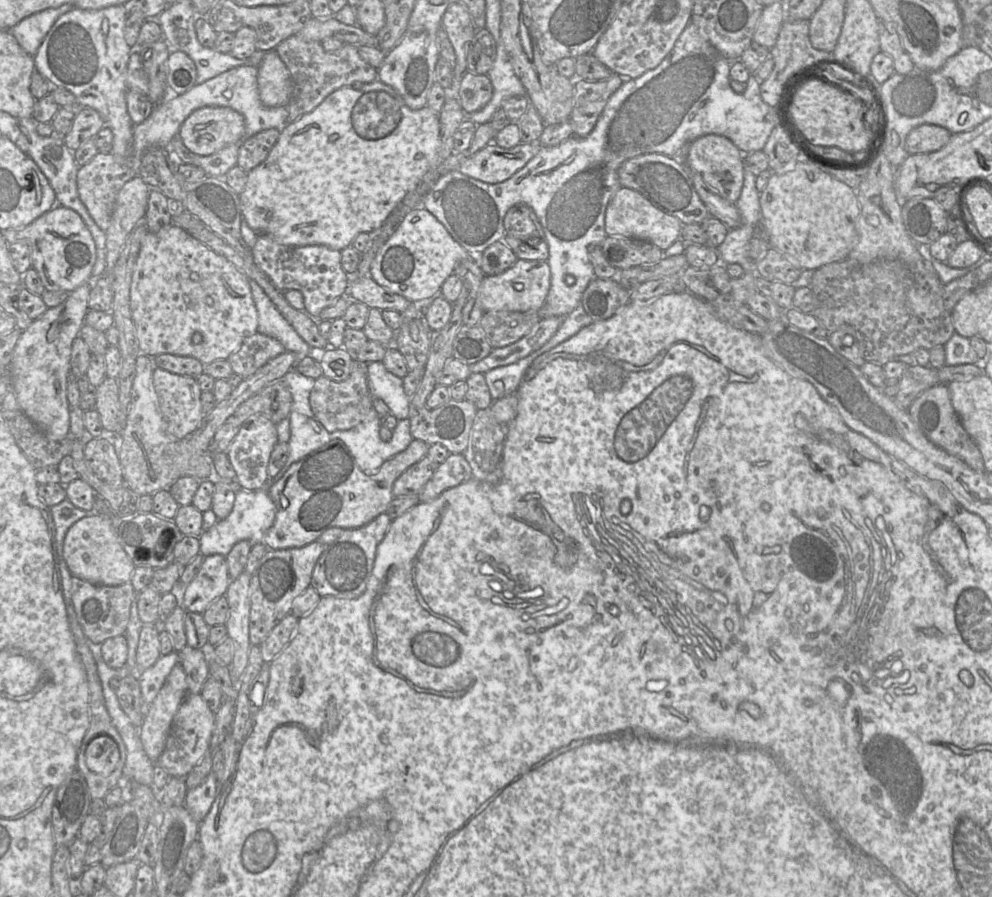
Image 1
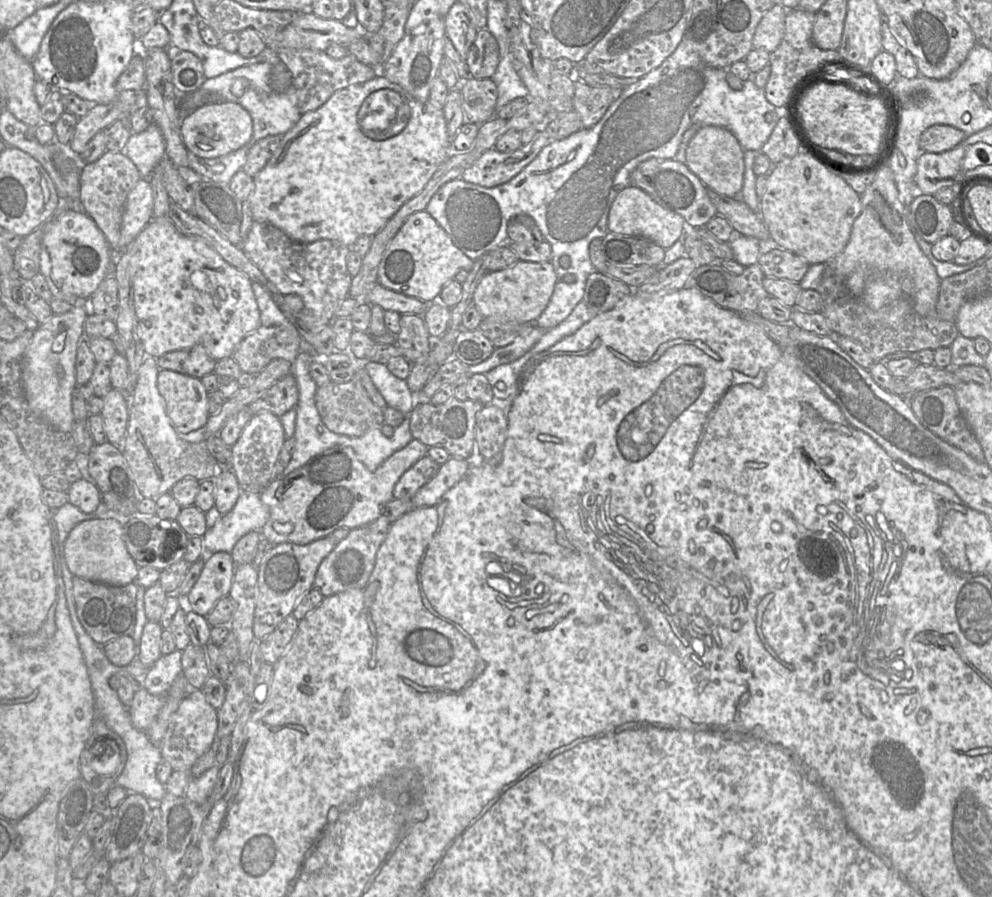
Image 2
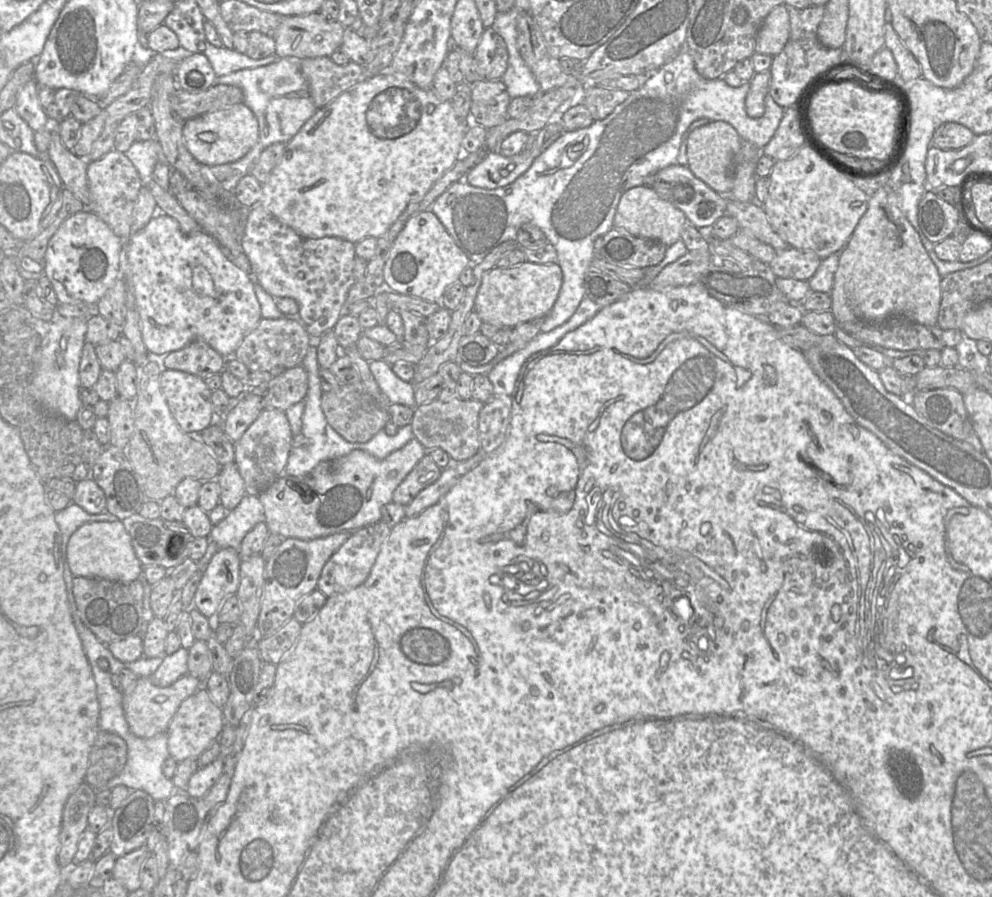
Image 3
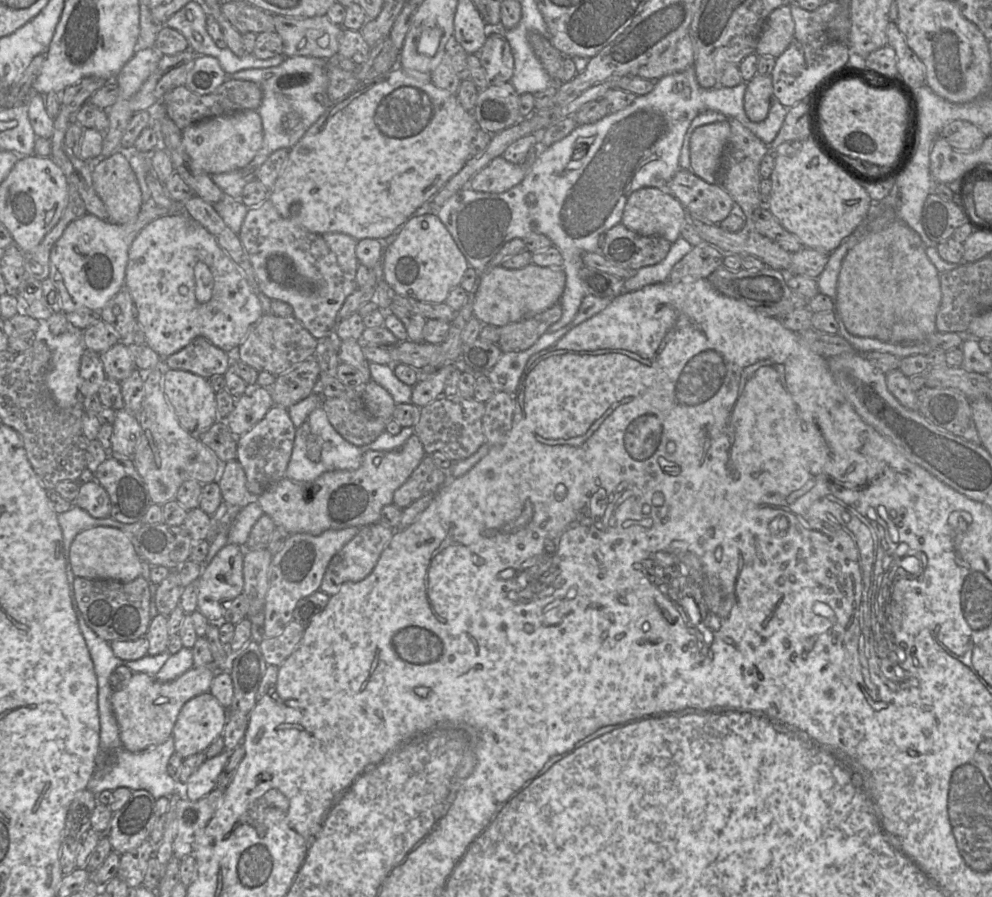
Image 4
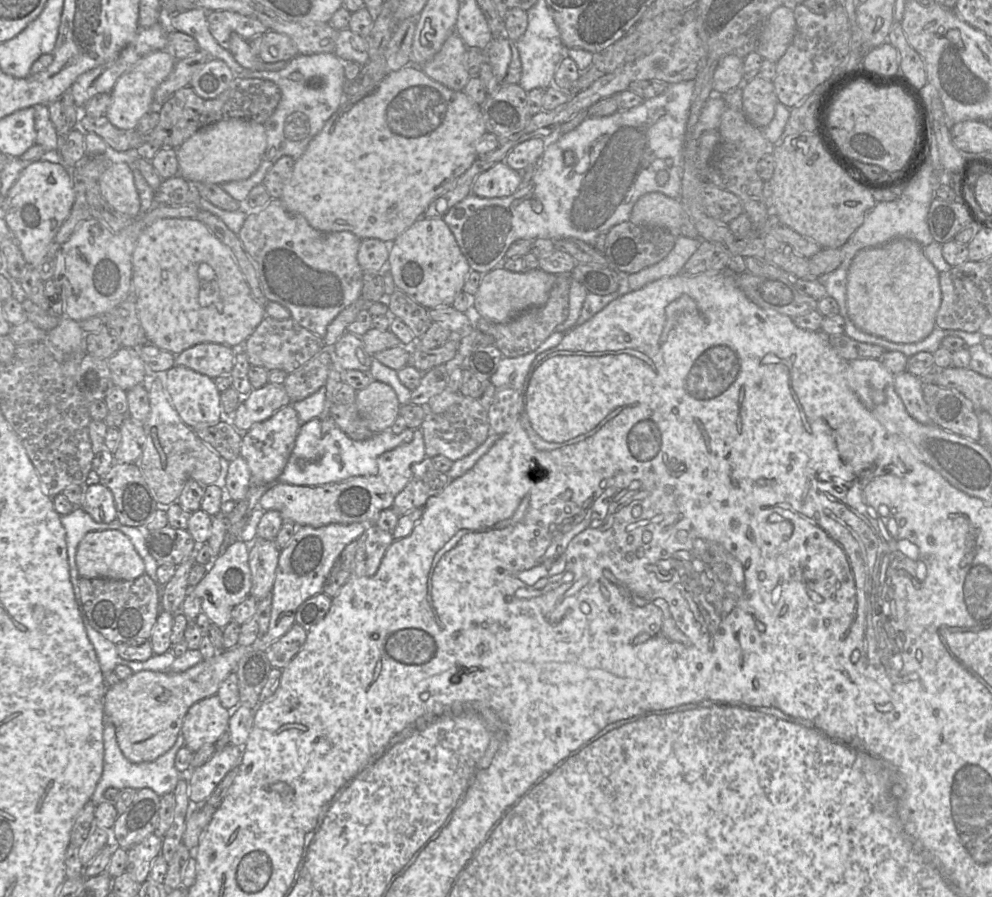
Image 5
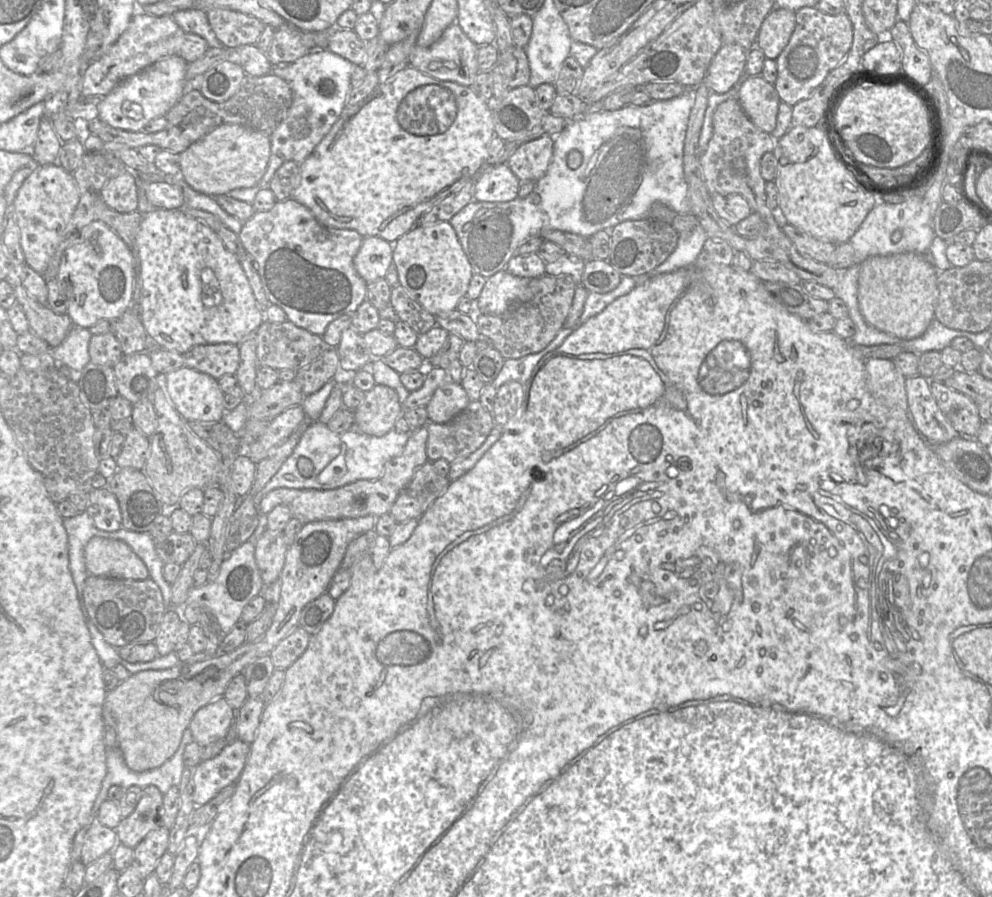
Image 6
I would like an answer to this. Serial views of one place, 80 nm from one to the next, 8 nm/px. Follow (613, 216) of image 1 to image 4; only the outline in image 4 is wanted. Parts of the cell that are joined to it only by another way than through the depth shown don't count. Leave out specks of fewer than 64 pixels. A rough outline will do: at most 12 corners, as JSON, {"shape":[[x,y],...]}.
{"shape":[[643,187],[621,224],[674,243],[690,213],[672,195]]}

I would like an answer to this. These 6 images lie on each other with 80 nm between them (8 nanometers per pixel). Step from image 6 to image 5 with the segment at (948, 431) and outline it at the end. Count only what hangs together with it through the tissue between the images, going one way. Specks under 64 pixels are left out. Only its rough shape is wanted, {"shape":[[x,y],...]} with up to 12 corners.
{"shape":[[909,373],[894,376],[896,393],[909,415],[933,424],[923,384]]}

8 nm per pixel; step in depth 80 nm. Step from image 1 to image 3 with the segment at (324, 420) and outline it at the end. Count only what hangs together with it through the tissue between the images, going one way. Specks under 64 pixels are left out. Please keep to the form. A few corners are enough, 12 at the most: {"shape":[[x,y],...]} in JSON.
{"shape":[[363,384],[323,392],[328,424],[365,443],[390,421]]}

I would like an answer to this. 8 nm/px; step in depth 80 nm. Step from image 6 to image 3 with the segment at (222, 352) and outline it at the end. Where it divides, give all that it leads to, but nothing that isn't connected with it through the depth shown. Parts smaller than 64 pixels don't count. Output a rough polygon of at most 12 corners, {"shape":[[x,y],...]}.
{"shape":[[201,339],[161,358],[163,369],[202,379],[225,357]]}

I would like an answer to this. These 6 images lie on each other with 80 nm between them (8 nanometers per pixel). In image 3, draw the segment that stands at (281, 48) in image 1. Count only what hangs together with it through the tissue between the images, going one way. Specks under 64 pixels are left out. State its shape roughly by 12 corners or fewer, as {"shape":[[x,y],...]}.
{"shape":[[300,59],[317,109],[368,78],[351,60]]}

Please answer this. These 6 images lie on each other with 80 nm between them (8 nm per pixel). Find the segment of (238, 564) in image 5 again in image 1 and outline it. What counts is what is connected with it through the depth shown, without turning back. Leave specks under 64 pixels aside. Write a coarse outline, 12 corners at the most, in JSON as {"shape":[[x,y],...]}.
{"shape":[[225,556],[205,557],[181,586],[182,607],[202,614],[231,581]]}

